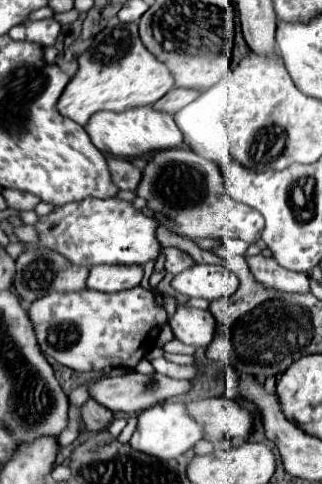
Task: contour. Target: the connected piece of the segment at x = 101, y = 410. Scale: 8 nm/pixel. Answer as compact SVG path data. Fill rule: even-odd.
M89 399L83 407L81 407L81 415L83 415L83 421L87 425L89 431L93 433L99 433L103 429L107 429L113 421L113 413L105 407L101 407L99 403L95 403L93 399Z

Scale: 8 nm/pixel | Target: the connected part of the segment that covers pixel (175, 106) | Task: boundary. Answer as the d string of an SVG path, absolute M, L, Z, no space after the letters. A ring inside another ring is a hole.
M175 87L171 89L167 95L163 95L153 107L157 107L159 111L165 113L177 113L181 107L185 107L187 103L191 103L199 93L195 89L183 89L183 87Z

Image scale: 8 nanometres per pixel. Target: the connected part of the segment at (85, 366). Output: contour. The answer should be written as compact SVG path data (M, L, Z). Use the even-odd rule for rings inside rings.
M143 287L119 291L113 295L89 289L83 289L79 293L49 293L31 303L29 317L35 327L39 347L47 357L53 357L57 363L73 371L95 371L95 373L101 373L105 367L133 369L151 351L151 341L155 345L155 339L165 323L165 313L159 311L159 307L155 305L153 293Z

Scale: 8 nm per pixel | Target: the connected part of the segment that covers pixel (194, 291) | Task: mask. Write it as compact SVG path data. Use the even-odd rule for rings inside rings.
M195 263L171 279L171 287L187 297L201 297L215 301L233 295L237 289L237 277L233 271L221 265Z

